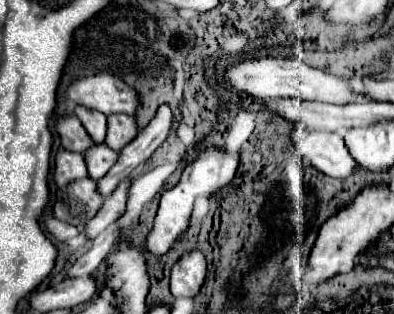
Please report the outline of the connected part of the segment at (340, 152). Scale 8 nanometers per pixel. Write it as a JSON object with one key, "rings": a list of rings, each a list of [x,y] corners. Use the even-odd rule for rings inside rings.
{"rings":[[[298,127],[292,137],[302,159],[324,175],[334,179],[348,179],[354,173],[356,163],[346,151],[344,139],[340,135]]]}

